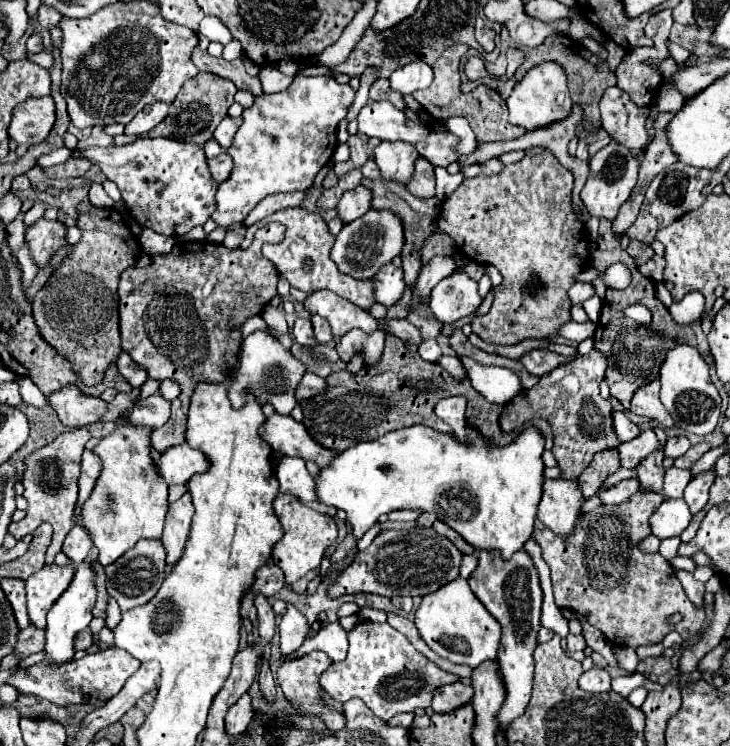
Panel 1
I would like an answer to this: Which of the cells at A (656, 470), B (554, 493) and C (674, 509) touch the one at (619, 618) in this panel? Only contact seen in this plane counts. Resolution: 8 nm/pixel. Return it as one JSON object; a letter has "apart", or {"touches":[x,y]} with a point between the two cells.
{"A":{"touches":[650,491]},"B":{"touches":[570,534]},"C":{"touches":[653,513]}}

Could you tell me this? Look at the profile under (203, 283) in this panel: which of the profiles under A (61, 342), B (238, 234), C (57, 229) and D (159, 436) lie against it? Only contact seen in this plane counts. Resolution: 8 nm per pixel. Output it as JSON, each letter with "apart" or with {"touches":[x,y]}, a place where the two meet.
{"A":{"touches":[117,306]},"B":{"touches":[230,247]},"C":"apart","D":{"touches":[181,405]}}

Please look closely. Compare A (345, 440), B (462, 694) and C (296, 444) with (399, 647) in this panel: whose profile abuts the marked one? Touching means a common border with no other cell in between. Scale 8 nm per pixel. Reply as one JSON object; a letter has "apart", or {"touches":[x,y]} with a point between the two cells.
{"A":"apart","B":{"touches":[437,687]},"C":"apart"}

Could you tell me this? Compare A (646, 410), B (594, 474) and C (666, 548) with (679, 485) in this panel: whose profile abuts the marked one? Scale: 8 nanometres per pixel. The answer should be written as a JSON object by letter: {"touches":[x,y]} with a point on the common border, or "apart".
{"A":"apart","B":"apart","C":"apart"}

